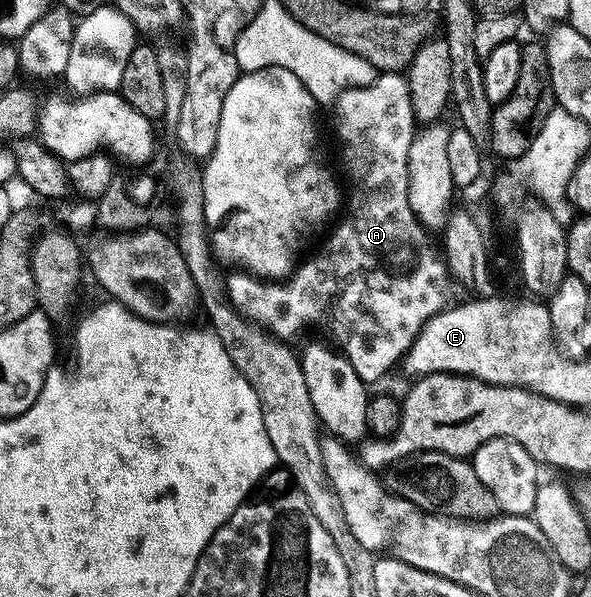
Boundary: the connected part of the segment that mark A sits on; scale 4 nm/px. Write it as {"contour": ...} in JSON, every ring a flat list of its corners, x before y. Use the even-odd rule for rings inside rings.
{"contour":[[381,73,371,85,362,87,348,87,343,93,339,93,337,100,331,104,333,111,333,131,341,142,341,163,349,174,349,191,347,187,347,202,343,207,343,214,340,216,341,224,329,235,329,240,306,261,298,266,284,281,266,281,256,275,249,274,244,269,233,269,225,276,225,288,229,294,229,301,240,315,245,316,257,326,265,328,271,335,277,336,282,341,292,340,292,335,301,330,305,323,318,323,327,334,328,338,339,348,341,354,351,361,355,373,366,385,373,385,376,379,381,379,393,366,400,364,405,355,411,349,417,334,423,329,423,325,431,317,435,317,440,311,450,306,453,295,455,280,449,274,449,266,445,263,445,257,440,246,433,244,430,232,415,217,415,213,409,204,409,174,407,173,407,157,411,150,411,143,415,134,415,120,411,109,411,93,409,92,409,81,401,73]]}

